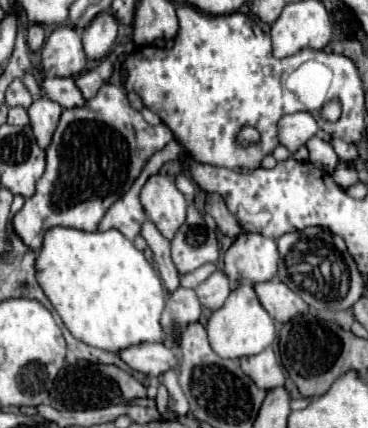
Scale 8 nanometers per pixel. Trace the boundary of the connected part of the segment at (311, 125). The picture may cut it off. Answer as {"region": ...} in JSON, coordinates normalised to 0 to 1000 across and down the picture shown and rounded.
{"region":[[[796,264],[769,269],[758,283],[758,329],[791,357],[802,357],[818,339],[834,334],[861,311],[861,287],[840,264]]]}

